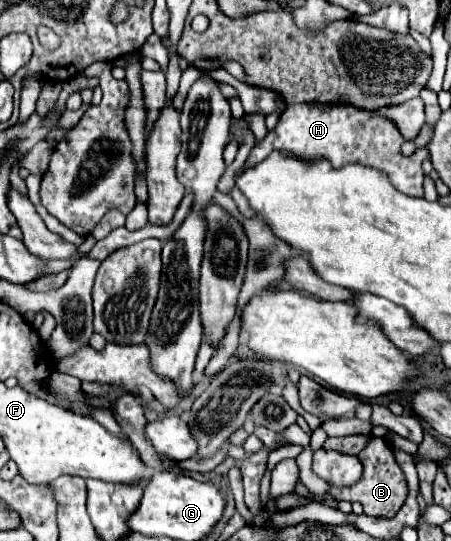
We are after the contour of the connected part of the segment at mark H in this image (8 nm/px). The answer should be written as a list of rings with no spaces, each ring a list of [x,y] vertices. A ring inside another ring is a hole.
[[[337,100],[329,104],[303,102],[303,104],[287,106],[283,110],[277,126],[271,132],[267,132],[267,136],[261,142],[255,144],[245,166],[257,164],[259,160],[267,158],[271,150],[281,150],[281,152],[287,152],[305,160],[315,160],[323,156],[333,164],[333,168],[359,162],[359,164],[367,164],[367,166],[387,172],[387,176],[391,178],[391,184],[403,194],[423,196],[421,162],[429,156],[429,152],[427,148],[421,148],[413,152],[411,156],[405,156],[401,152],[403,142],[405,142],[405,136],[399,132],[395,122],[387,120],[375,110],[357,108],[349,104],[347,100]]]

